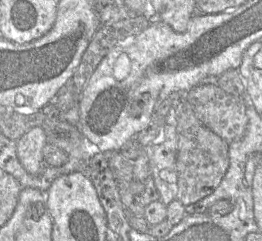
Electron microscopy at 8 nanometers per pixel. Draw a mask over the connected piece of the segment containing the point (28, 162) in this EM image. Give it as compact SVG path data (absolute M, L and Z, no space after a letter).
M41 126L31 128L17 140L17 156L28 173L39 175L45 167L49 167L43 158L46 144L46 133Z

